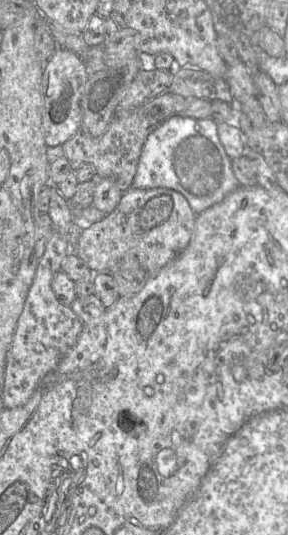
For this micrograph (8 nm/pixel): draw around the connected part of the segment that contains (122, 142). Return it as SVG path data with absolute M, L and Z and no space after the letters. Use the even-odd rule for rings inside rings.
M165 92L130 112L119 112L100 137L91 136L81 123L76 133L62 144L63 156L68 160L72 171L76 171L82 164L91 164L96 170L97 178L110 178L125 192L131 187L143 145L150 133L172 116L205 119L210 118L211 114L210 100Z

